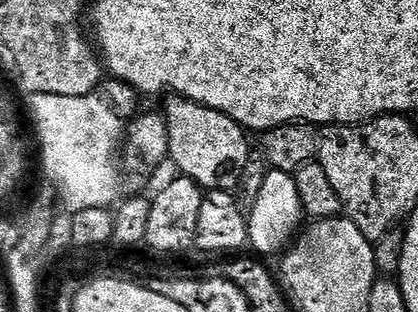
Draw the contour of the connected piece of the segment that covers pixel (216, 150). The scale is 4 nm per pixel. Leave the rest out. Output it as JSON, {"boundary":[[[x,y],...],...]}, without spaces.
{"boundary":[[[170,94],[168,98],[163,109],[169,138],[168,158],[184,178],[195,180],[205,191],[233,191],[251,152],[245,128],[231,117],[181,95]]]}

